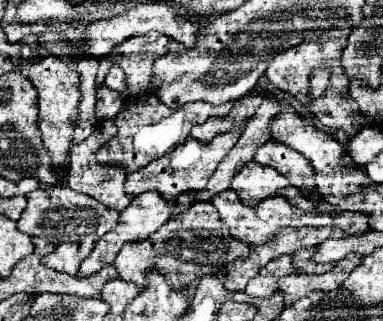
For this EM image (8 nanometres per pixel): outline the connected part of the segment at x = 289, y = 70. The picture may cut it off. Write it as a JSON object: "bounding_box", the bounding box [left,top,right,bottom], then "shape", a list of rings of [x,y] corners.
{"bounding_box":[265,43,323,103],"shape":[[[319,43],[295,45],[291,49],[279,51],[271,59],[265,75],[277,89],[291,93],[295,99],[305,103],[311,69],[321,57],[323,57],[323,45]]]}

